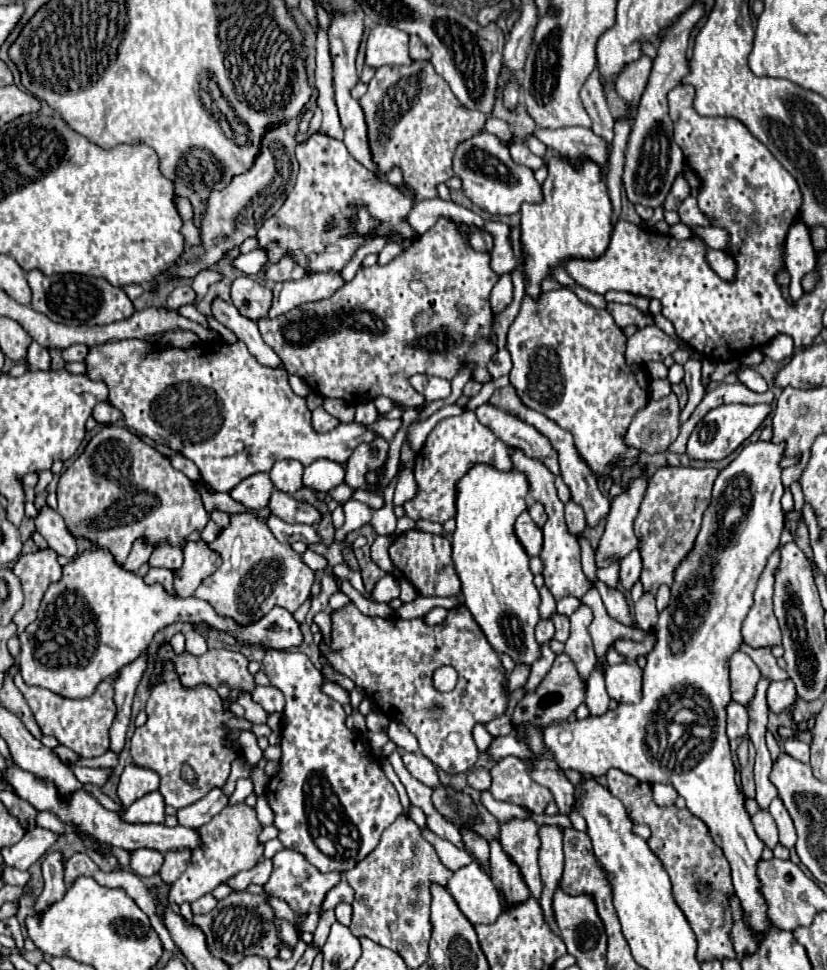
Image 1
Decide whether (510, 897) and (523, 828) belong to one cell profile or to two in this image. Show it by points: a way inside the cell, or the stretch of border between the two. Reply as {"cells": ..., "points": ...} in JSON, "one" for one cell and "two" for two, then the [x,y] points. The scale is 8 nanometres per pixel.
{"cells":"two","points":[[499,839],[503,849],[521,869],[523,879],[530,889],[530,896]]}

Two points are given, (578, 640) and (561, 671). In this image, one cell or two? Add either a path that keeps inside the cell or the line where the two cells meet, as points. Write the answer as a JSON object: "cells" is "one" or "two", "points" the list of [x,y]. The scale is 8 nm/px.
{"cells":"two","points":[[564,652],[567,655],[571,656],[571,659],[574,660],[575,665],[578,667],[579,673],[582,675],[582,678],[586,680]]}

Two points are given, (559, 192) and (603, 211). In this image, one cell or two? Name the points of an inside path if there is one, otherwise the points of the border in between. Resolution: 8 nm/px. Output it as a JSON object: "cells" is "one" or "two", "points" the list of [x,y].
{"cells":"one","points":[[582,204]]}

